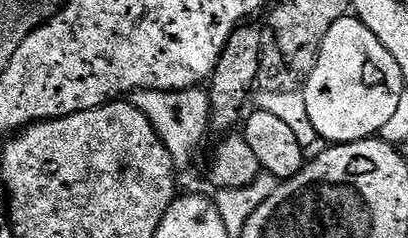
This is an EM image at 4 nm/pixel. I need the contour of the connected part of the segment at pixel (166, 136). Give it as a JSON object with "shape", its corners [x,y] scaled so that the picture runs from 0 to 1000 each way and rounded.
{"shape":[[[493,366],[446,374],[439,387],[395,387],[382,374],[348,374],[324,395],[321,429],[375,517],[387,576],[404,605],[424,668],[431,723],[466,710],[478,643],[507,567],[517,496],[515,395]]]}

